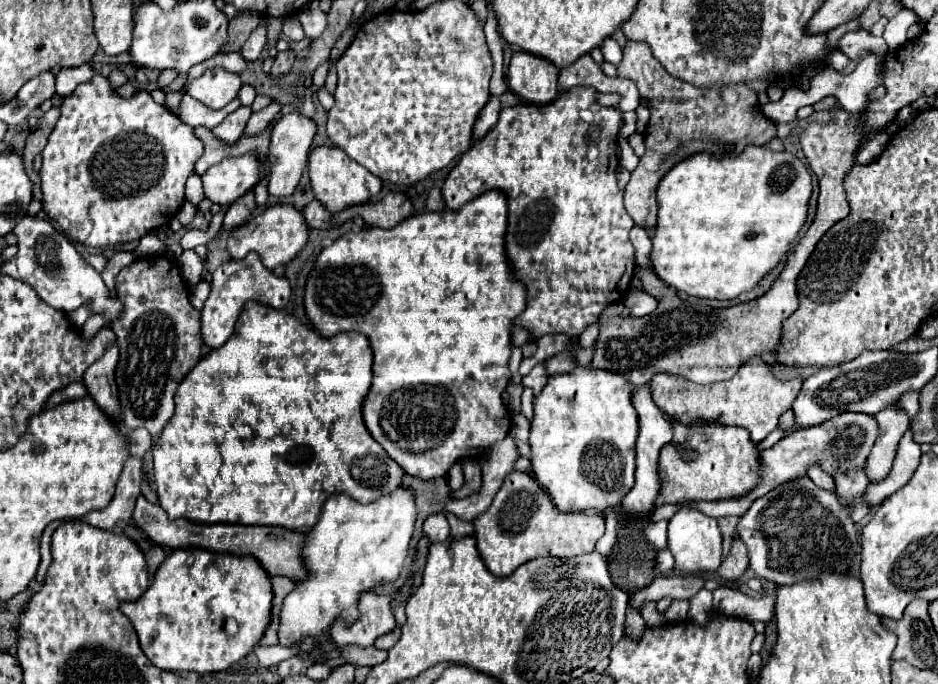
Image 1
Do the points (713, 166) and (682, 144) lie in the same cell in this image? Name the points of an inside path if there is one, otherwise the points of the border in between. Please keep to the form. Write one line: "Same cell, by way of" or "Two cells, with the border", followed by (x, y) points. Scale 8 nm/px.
Two cells, with the border (656, 223), (658, 183), (680, 161), (701, 152), (709, 153), (713, 156), (735, 156), (735, 154), (742, 153), (751, 144), (766, 146)

